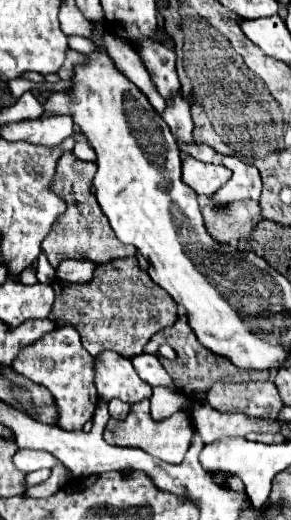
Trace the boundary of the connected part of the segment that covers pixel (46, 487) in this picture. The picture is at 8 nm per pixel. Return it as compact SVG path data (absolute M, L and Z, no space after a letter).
M57 462L47 480L29 488L29 498L47 498L47 496L55 494L57 490L61 490L61 486L65 484L65 472L67 472L67 468L61 462Z

